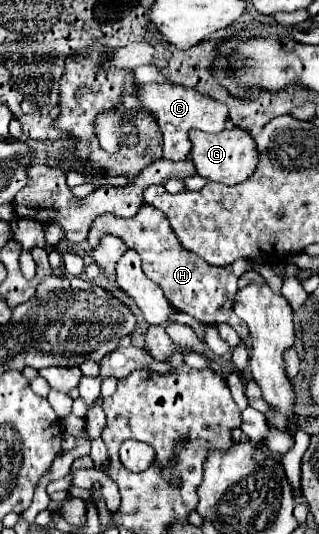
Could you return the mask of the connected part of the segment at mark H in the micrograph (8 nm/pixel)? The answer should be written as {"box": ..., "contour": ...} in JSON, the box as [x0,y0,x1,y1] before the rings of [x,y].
{"box":[87,204,251,340],"contour":[[[143,204],[141,210],[133,216],[133,218],[117,218],[111,214],[99,216],[87,236],[89,248],[95,250],[101,242],[101,236],[111,234],[123,240],[123,244],[127,248],[135,248],[135,252],[141,256],[143,260],[143,272],[149,280],[153,280],[157,286],[161,286],[165,298],[169,300],[169,304],[179,310],[185,312],[189,316],[193,316],[195,320],[203,322],[203,324],[221,324],[227,322],[231,324],[237,334],[245,340],[249,336],[247,324],[243,320],[239,320],[233,310],[231,310],[231,298],[235,298],[235,290],[237,290],[237,280],[243,272],[251,270],[249,260],[237,260],[229,266],[223,268],[215,268],[207,262],[203,262],[197,254],[191,254],[189,250],[183,250],[183,246],[173,248],[173,230],[167,222],[167,218],[163,218],[161,210]]]}

